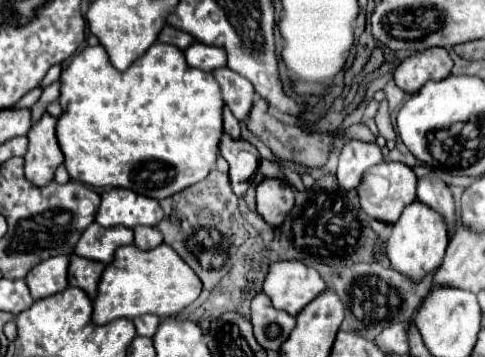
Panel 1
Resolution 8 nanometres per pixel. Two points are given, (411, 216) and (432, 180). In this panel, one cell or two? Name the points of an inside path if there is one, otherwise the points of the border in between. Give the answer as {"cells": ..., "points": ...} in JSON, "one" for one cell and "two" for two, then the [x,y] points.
{"cells":"two","points":[[416,199],[419,202],[424,202],[424,205],[430,206],[433,210],[438,210],[441,214],[443,214],[448,224],[449,235],[451,236]]}

